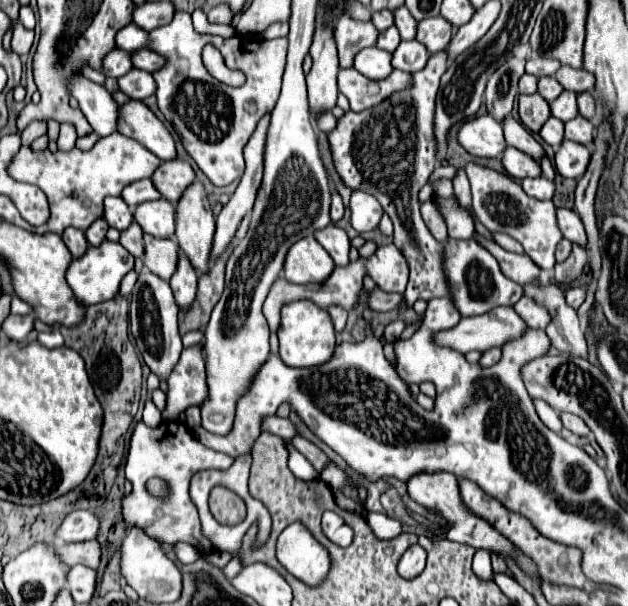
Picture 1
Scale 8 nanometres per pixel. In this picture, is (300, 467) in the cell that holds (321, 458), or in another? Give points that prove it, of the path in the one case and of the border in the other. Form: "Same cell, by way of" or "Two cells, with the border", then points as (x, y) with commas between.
Two cells, with the border (291, 442), (292, 446), (300, 454), (303, 454), (312, 463), (312, 466), (320, 472)

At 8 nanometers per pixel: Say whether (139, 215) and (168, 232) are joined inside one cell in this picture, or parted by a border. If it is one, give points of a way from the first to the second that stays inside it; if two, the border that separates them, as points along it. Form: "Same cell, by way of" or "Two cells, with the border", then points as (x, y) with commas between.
Same cell, by way of (161, 221)

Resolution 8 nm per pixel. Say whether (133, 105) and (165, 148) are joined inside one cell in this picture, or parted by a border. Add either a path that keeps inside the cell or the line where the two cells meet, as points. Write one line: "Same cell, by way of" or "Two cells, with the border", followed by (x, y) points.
Same cell, by way of (156, 144)

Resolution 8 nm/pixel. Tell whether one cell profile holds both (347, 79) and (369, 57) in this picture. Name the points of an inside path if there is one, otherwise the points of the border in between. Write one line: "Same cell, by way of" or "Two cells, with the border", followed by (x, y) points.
Two cells, with the border (354, 67), (360, 74), (370, 78), (370, 80), (385, 80), (395, 69)

